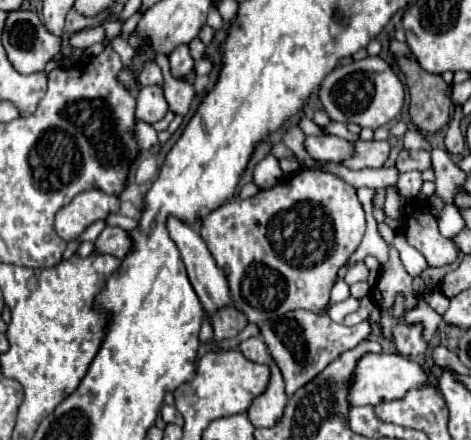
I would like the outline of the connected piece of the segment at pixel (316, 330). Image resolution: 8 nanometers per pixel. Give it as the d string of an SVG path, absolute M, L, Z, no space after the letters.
M293 310L281 318L273 318L261 324L261 334L265 344L271 352L271 358L277 362L283 378L285 378L285 392L293 396L301 386L311 382L317 374L321 374L333 360L337 360L343 352L355 348L359 342L367 340L373 332L373 324L363 320L357 326L343 326L333 322L327 314L315 314L309 310Z

